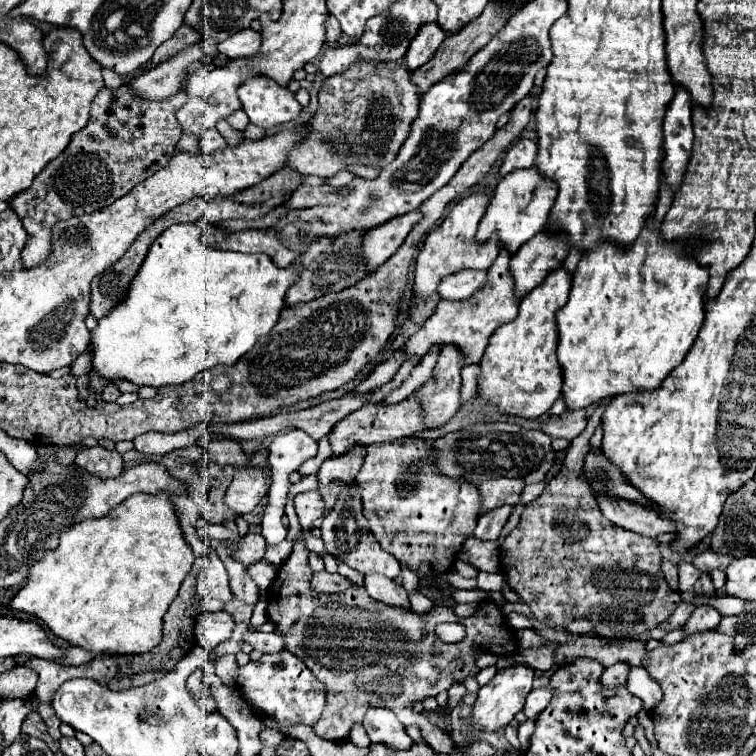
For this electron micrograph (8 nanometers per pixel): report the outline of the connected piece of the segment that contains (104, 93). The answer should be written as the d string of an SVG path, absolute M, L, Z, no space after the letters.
M128 84L118 90L104 86L96 94L88 124L72 136L68 148L34 178L30 188L8 202L28 232L26 246L20 254L24 268L34 268L50 258L52 228L56 222L110 206L114 200L126 196L138 182L168 164L182 136L176 112L184 106L184 100L184 90L158 102L142 100Z

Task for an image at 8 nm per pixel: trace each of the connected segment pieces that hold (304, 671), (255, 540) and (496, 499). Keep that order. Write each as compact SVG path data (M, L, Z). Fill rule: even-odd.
M288 650L264 654L260 660L240 666L237 684L238 690L244 694L250 706L254 706L262 716L274 720L282 728L296 724L314 726L314 722L318 722L318 718L322 716L326 702L326 692L322 682L306 668L306 664L300 658L290 654ZM264 670L268 674L260 676L264 674Z
M258 532L246 534L242 538L242 542L232 542L230 540L228 544L230 544L230 550L232 550L232 558L246 568L250 564L256 564L262 558L262 554L266 552L266 540Z
M494 478L478 484L478 490L482 494L482 512L488 512L492 508L510 504L516 506L520 502L522 490L524 490L524 478Z

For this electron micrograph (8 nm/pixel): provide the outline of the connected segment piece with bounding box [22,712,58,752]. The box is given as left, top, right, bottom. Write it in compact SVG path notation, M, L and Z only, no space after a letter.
M30 712L26 718L24 718L24 724L22 724L22 732L28 734L28 736L36 736L36 738L42 738L44 742L48 742L48 746L56 752L58 748L58 742L54 742L48 734L48 728L44 724L44 720L40 718L38 712Z

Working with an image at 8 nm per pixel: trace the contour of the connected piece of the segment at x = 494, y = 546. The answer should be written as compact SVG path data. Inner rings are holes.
M474 536L468 538L464 544L464 554L460 556L462 562L468 562L484 572L498 572L498 542L484 542Z

